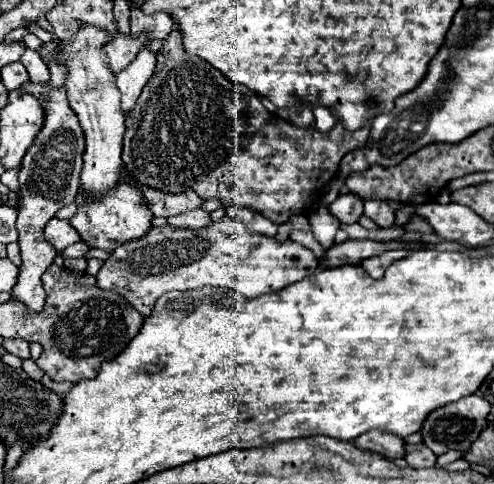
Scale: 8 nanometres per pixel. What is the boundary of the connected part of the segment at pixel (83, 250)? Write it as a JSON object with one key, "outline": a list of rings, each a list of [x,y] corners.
{"outline":[[[77,242],[77,244],[71,244],[69,248],[65,248],[61,252],[61,256],[63,258],[83,258],[87,252],[89,252],[89,246],[85,242]]]}

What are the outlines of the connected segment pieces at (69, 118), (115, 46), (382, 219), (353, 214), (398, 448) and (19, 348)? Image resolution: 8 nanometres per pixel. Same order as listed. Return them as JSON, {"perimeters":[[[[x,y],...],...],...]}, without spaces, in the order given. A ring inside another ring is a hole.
{"perimeters":[[[[23,84],[21,86],[27,92],[33,92],[41,100],[41,92],[47,92],[51,98],[47,102],[47,114],[45,124],[41,132],[35,138],[35,144],[27,150],[23,162],[21,162],[21,200],[19,200],[19,218],[17,218],[17,230],[19,230],[19,248],[21,248],[21,270],[17,276],[17,284],[13,288],[13,300],[21,300],[27,304],[29,310],[39,312],[45,304],[45,290],[41,284],[41,274],[53,264],[53,258],[57,256],[57,250],[45,240],[43,226],[47,220],[55,216],[55,212],[67,204],[75,202],[75,196],[79,192],[79,172],[83,166],[83,152],[85,152],[85,136],[79,126],[77,116],[69,108],[65,86],[51,88],[49,84]]],[[[115,34],[113,40],[107,44],[107,60],[111,70],[117,74],[123,68],[127,68],[127,64],[137,56],[141,44],[145,44],[145,36],[139,38],[131,38],[131,36],[121,36]]],[[[365,200],[365,216],[369,216],[381,228],[395,224],[395,210],[387,202]]],[[[347,192],[347,194],[341,194],[333,204],[331,204],[331,214],[335,218],[339,218],[341,224],[353,224],[359,220],[359,216],[363,214],[363,198],[353,194],[353,192]]],[[[381,430],[365,432],[355,440],[355,444],[363,450],[371,450],[385,456],[387,460],[405,456],[405,440],[399,436],[389,436],[389,432],[381,432]]],[[[5,340],[5,342],[3,342],[3,348],[5,348],[7,352],[11,352],[11,354],[19,356],[21,360],[31,358],[31,356],[29,356],[29,346],[27,346],[25,340]]]]}

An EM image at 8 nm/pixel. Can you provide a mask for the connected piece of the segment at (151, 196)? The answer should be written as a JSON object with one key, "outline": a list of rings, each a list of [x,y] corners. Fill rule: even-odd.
{"outline":[[[141,186],[143,192],[143,202],[151,208],[151,212],[155,216],[175,216],[187,210],[195,210],[201,206],[201,198],[195,192],[181,192],[181,194],[167,194],[161,192],[157,188],[149,188],[149,186]]]}

